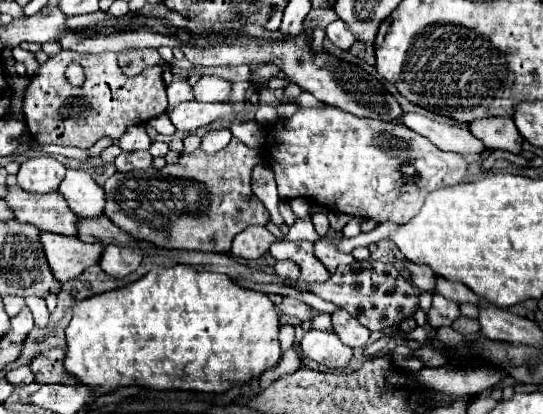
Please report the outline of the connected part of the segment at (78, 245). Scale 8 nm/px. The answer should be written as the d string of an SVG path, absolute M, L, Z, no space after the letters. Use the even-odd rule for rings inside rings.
M39 233L47 263L57 281L69 281L87 267L99 261L103 247L101 243L83 243L75 237L57 235L57 233Z

